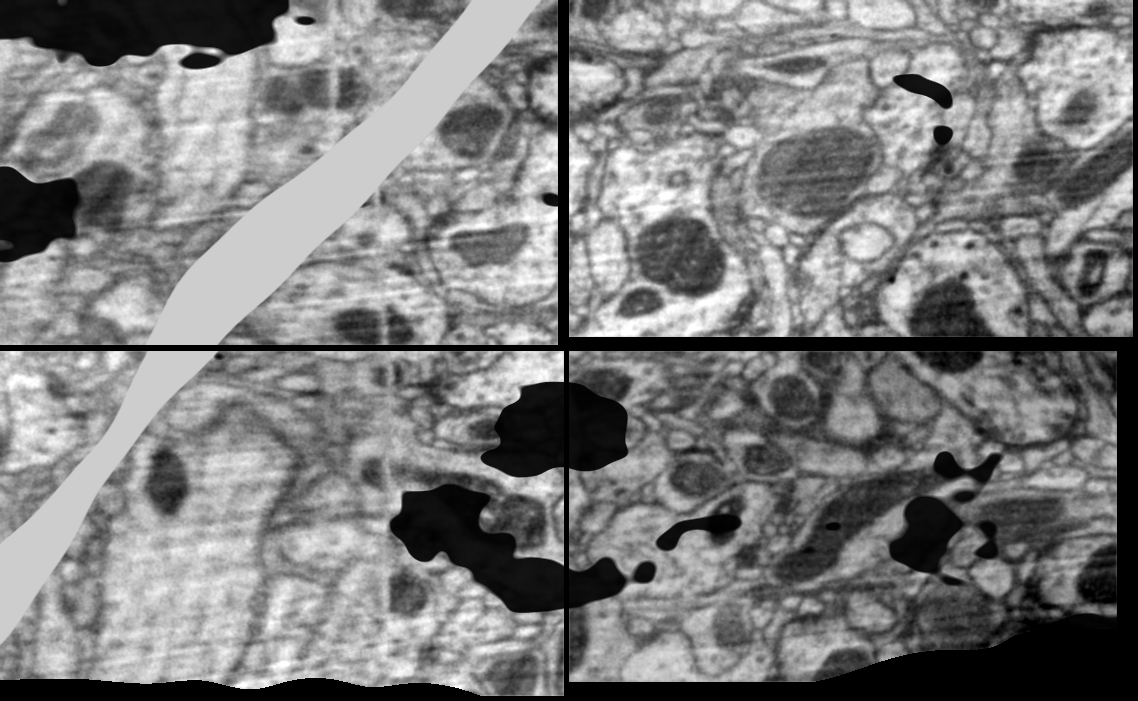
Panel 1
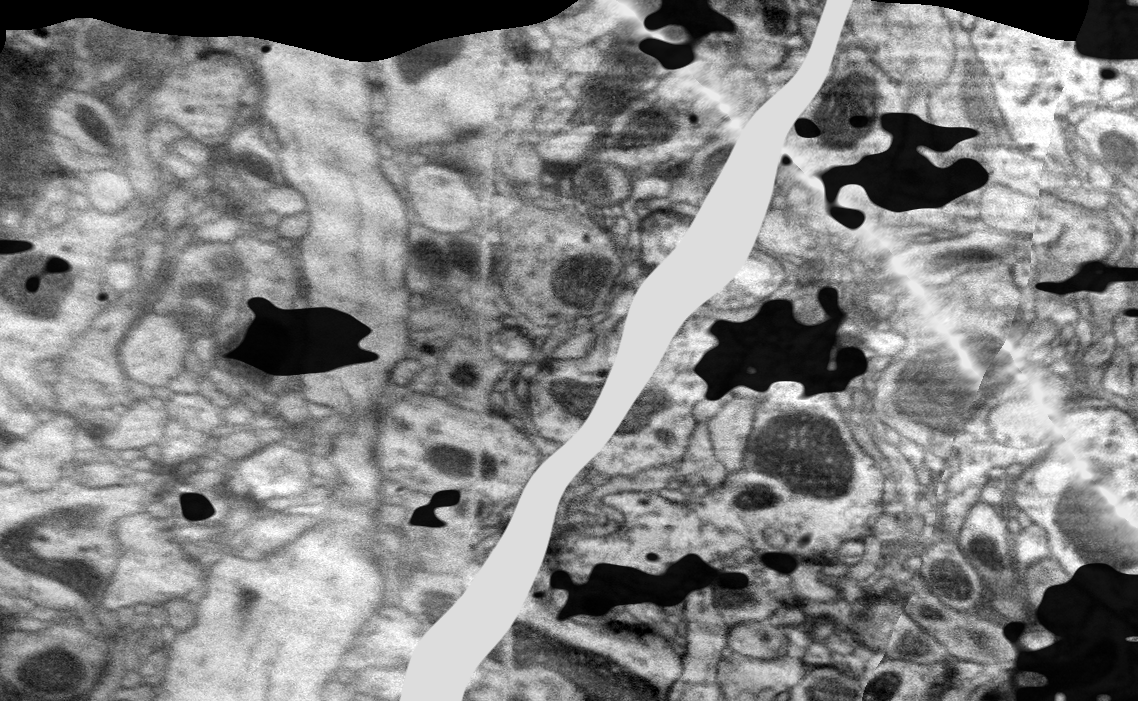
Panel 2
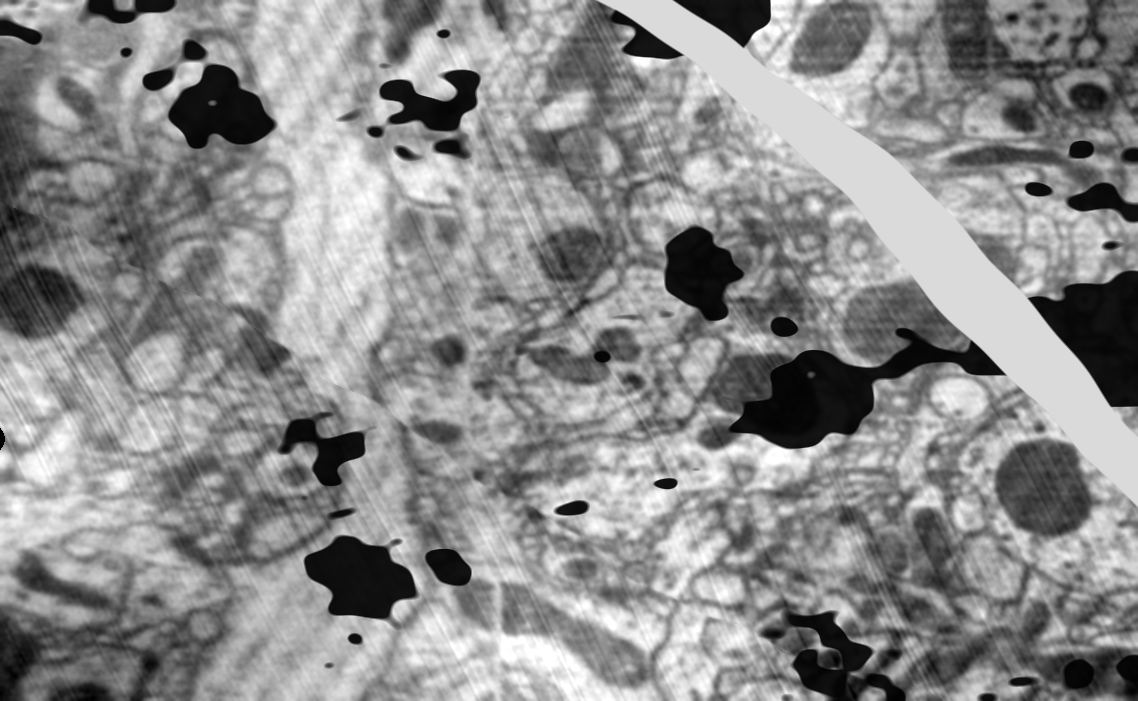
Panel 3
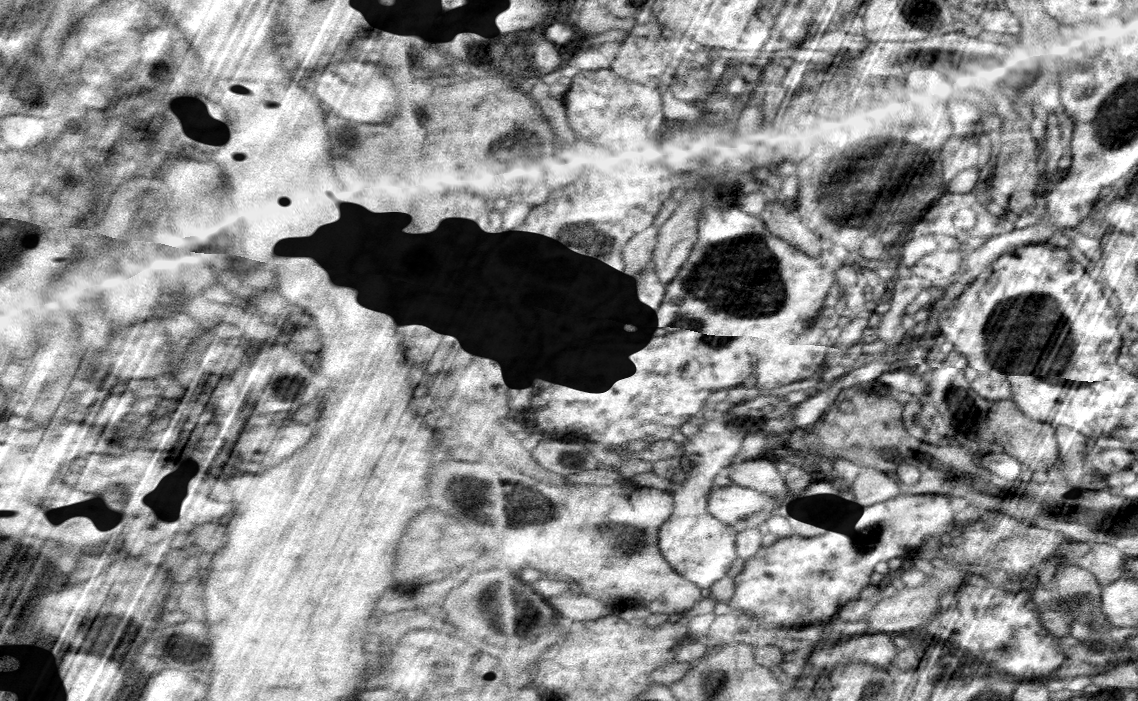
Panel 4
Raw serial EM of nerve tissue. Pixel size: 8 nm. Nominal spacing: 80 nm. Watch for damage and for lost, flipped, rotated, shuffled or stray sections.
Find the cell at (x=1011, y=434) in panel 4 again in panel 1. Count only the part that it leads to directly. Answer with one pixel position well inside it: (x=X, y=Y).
(x=902, y=397)

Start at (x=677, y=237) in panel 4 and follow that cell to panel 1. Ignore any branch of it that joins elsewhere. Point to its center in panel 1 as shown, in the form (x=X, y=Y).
(x=611, y=265)

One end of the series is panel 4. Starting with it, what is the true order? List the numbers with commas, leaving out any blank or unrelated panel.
4, 3, 2, 1

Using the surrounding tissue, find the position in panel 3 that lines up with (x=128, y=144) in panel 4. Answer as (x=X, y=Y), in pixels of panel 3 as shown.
(x=187, y=205)

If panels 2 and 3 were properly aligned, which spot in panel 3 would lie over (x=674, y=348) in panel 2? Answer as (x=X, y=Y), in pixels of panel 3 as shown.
(x=621, y=295)

